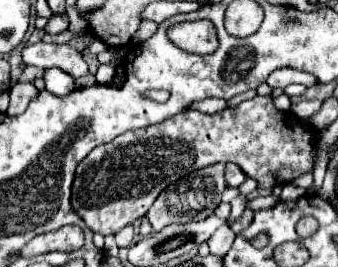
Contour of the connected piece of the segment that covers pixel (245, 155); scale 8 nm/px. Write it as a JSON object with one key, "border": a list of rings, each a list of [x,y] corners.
{"border":[[[256,96],[252,100],[238,104],[236,108],[226,108],[216,114],[186,110],[166,122],[142,130],[126,132],[110,144],[96,146],[76,168],[76,176],[72,184],[72,208],[78,212],[80,218],[84,218],[86,226],[92,232],[108,236],[108,234],[116,234],[122,226],[142,218],[148,212],[148,208],[154,204],[158,194],[166,190],[166,186],[174,184],[176,180],[184,178],[186,174],[198,168],[216,162],[234,162],[244,170],[246,176],[258,182],[258,188],[274,188],[288,184],[306,172],[312,172],[318,158],[318,150],[320,150],[318,132],[310,126],[310,122],[298,118],[294,112],[276,110],[270,96]]]}

